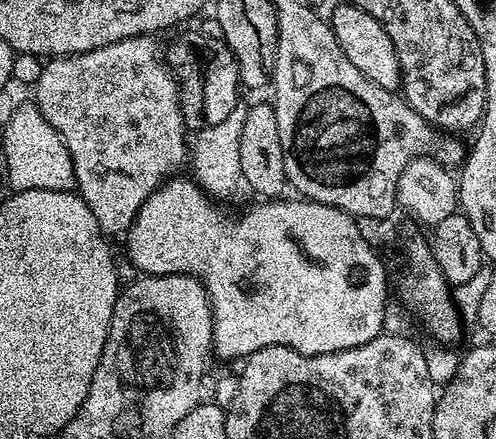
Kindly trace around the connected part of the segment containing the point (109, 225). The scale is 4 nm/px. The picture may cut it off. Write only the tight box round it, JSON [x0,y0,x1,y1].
[34,35,190,234]

